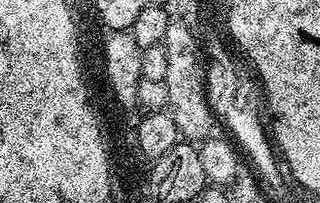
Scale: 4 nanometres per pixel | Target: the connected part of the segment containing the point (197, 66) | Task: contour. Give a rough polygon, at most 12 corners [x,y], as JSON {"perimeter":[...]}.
{"perimeter":[[169,20],[166,109],[192,143],[213,136],[196,33]]}

